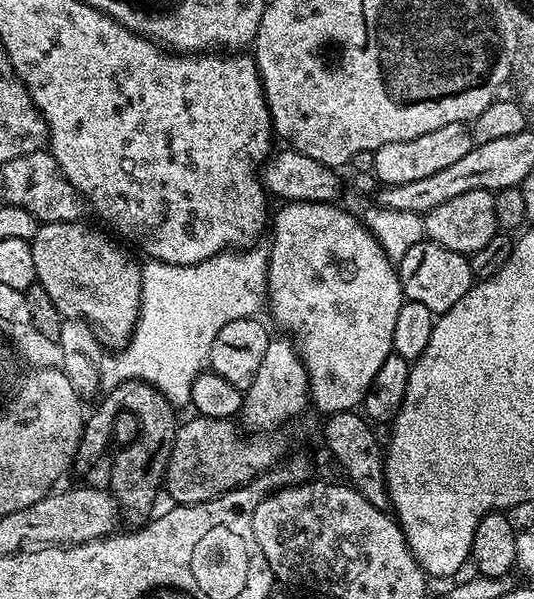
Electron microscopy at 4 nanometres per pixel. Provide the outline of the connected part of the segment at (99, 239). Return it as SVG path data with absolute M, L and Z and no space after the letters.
M43 222L30 244L37 284L61 316L85 321L106 349L120 350L132 338L141 313L142 265L136 264L109 236L88 228L85 222Z

